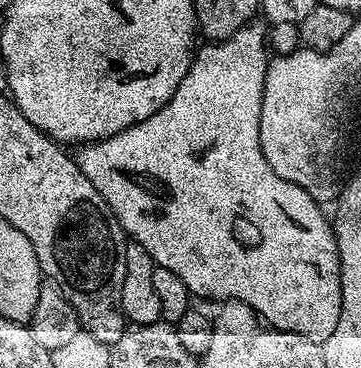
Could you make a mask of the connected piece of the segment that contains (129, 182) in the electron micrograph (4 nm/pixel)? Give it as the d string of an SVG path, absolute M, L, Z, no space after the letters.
M257 23L244 25L226 41L202 44L196 50L187 75L183 75L183 83L179 83L179 91L171 95L171 99L162 109L155 111L155 115L143 119L139 124L119 131L114 137L82 144L78 148L81 150L75 153L75 160L83 175L87 175L91 183L95 183L95 191L103 195L126 234L145 248L147 255L151 255L154 266L162 265L167 267L167 271L175 271L175 275L179 275L179 279L187 283L194 298L214 297L217 303L228 300L242 301L250 305L266 325L280 329L283 333L294 333L323 343L331 335L331 331L335 331L341 318L341 255L330 218L327 213L325 217L324 211L317 206L316 199L308 193L310 190L306 186L298 185L296 181L288 181L277 175L263 153L259 139L259 119L263 107L265 72L271 60L270 54L265 54L265 51L267 52L267 37L265 33L261 34Z

